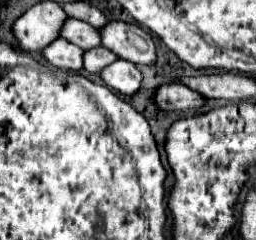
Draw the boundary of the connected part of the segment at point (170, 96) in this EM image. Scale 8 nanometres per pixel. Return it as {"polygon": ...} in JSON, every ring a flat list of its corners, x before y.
{"polygon":[[171,83,157,89,155,101,163,111,189,111,201,107,205,103,205,97,183,83]]}

